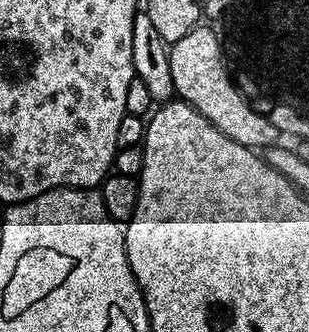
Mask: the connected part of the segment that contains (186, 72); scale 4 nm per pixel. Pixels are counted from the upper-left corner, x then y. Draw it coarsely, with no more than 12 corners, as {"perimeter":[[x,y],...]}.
{"perimeter":[[216,31],[169,49],[173,91],[231,142],[278,143],[234,84]]}

